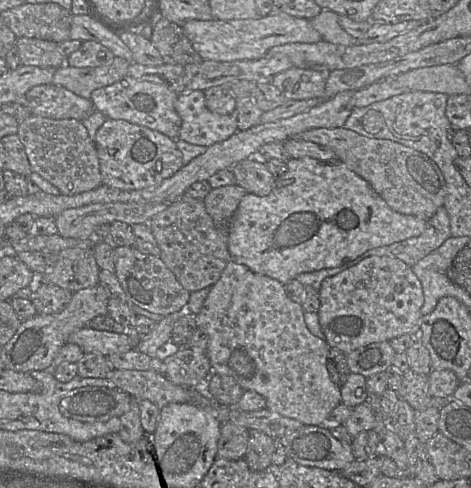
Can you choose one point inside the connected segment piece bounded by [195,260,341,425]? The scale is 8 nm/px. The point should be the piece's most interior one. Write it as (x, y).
(257, 335)

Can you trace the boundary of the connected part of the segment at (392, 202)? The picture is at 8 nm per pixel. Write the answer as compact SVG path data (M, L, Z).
M343 127L334 129L311 129L292 138L313 142L333 150L336 159L342 161L350 170L364 179L387 205L398 213L430 218L443 206L445 180L442 171L434 160L422 152L390 140L367 138L354 131L344 129Z

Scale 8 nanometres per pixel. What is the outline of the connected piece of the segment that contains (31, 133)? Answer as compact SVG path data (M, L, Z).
M30 115L18 124L17 135L24 146L31 170L58 188L60 194L75 195L102 184L95 142L81 121Z

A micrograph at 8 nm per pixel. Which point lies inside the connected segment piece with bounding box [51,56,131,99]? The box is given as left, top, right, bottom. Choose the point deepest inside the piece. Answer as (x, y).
(81, 81)

